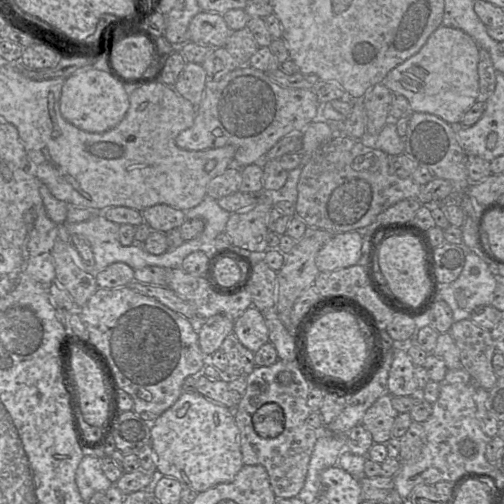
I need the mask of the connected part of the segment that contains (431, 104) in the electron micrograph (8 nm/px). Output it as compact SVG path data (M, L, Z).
M439 26L413 56L394 67L383 83L407 98L413 112L440 117L449 124L461 124L466 112L477 102L479 47L464 31Z

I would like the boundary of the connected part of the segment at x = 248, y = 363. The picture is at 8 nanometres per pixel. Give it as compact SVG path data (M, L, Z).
M234 333L229 334L220 349L225 353L228 366L223 371L228 383L239 377L247 377L256 367L254 353L244 347Z

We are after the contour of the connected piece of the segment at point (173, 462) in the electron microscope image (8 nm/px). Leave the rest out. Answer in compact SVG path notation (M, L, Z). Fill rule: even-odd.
M182 392L175 404L151 423L150 445L156 457L158 476L173 477L182 486L197 493L233 481L244 465L233 410L209 400L198 392Z

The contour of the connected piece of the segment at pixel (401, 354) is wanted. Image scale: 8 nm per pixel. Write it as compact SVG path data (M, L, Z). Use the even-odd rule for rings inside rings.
M397 346L387 382L388 393L392 397L410 396L418 388L415 367L406 352L406 347Z

